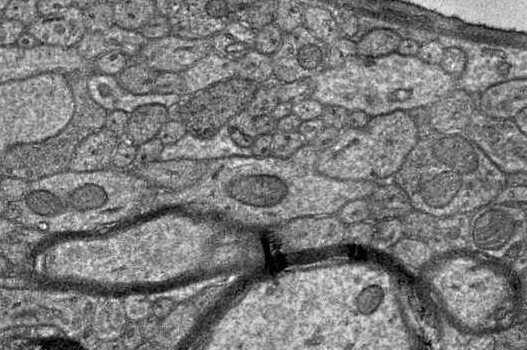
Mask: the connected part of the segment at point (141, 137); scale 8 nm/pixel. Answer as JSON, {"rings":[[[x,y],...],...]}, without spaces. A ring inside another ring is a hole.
{"rings":[[[144,105],[129,115],[124,140],[135,147],[157,137],[162,126],[168,121],[167,108],[162,105]]]}

